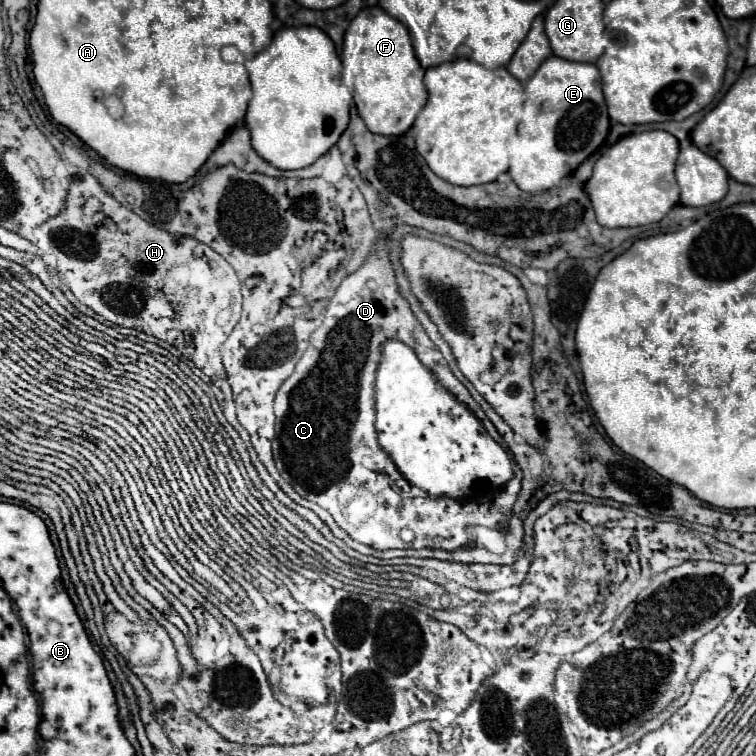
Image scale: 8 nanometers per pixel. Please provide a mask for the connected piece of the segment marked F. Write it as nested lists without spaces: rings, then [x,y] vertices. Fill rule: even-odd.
[[[380,6],[364,8],[348,26],[342,50],[342,78],[354,90],[358,114],[368,130],[384,136],[404,134],[420,108],[426,104],[428,92],[422,82],[424,68],[418,64],[408,28],[382,12]]]

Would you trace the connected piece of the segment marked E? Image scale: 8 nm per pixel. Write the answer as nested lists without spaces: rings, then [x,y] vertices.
[[[550,56],[538,72],[526,82],[526,100],[524,100],[524,112],[522,120],[518,124],[518,136],[520,136],[520,154],[512,160],[508,174],[516,182],[516,186],[524,192],[536,194],[550,190],[560,184],[560,180],[574,172],[608,136],[610,118],[606,112],[602,86],[600,86],[600,72],[594,64],[584,62],[570,62],[562,60],[558,56]]]

